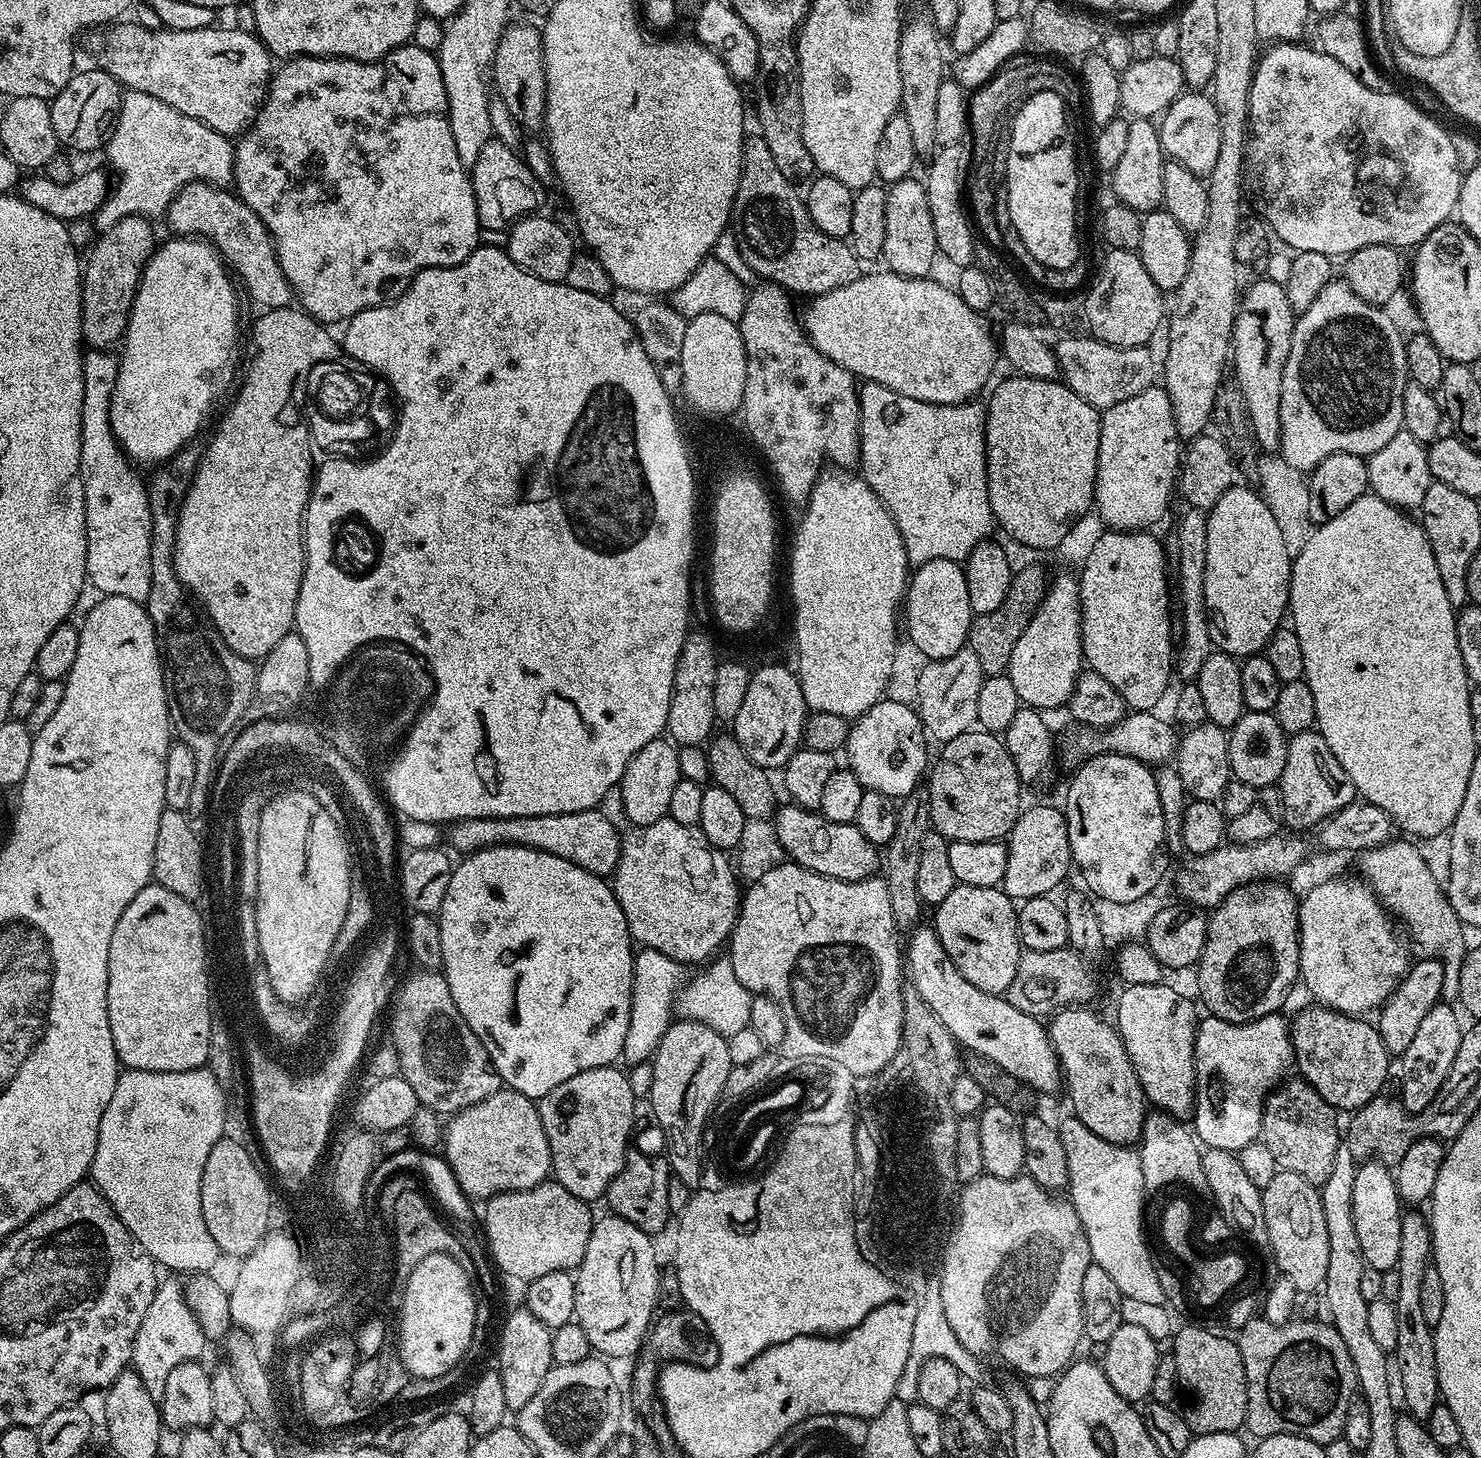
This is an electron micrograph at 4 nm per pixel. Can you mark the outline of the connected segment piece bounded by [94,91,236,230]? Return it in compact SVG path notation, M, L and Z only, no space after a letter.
M141 92L123 93L120 113L114 126L114 134L108 140L107 167L120 181L115 181L110 195L96 212L94 224L103 230L131 216L163 217L172 197L183 190L185 184L201 180L203 184L228 186L233 183L234 144L218 130L178 114L174 106L166 106L158 98Z

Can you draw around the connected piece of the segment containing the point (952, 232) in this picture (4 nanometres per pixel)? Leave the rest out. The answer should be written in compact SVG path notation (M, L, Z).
M968 142L945 144L931 157L928 180L923 181L930 202L930 218L934 222L934 238L939 255L957 269L967 268L976 260L978 236L974 231L974 220L966 203L968 167L972 161L972 145Z

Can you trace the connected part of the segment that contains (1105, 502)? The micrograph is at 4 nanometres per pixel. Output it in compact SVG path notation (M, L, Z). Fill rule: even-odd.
M1153 386L1142 390L1142 394L1134 394L1134 398L1126 398L1126 402L1118 402L1118 406L1110 406L1103 409L1100 418L1100 441L1098 442L1098 470L1096 471L1096 495L1094 497L1095 511L1100 511L1100 516L1105 520L1109 529L1118 532L1139 532L1151 529L1151 524L1156 524L1164 516L1164 511L1168 508L1168 499L1178 484L1178 473L1180 471L1180 461L1182 459L1182 439L1175 428L1174 414L1172 413L1171 402L1165 389L1160 386Z

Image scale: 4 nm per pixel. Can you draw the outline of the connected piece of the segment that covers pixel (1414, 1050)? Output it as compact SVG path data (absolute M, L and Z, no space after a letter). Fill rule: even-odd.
M1448 1002L1435 1004L1422 1018L1418 1031L1406 1046L1406 1050L1398 1058L1400 1064L1400 1092L1398 1099L1404 1104L1406 1111L1419 1114L1434 1102L1442 1082L1446 1082L1446 1074L1450 1074L1450 1066L1454 1066L1454 1058L1458 1054L1458 1046L1462 1042L1465 1029L1460 1028L1460 1020L1456 1017L1457 1009Z

